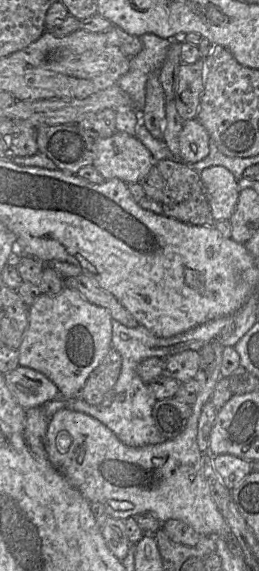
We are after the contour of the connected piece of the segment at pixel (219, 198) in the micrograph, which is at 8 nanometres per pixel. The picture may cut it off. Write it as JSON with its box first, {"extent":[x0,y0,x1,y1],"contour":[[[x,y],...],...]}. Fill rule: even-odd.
{"extent":[200,166,240,220],"contour":[[[223,166],[206,168],[200,177],[214,220],[230,220],[240,194],[238,180]]]}

